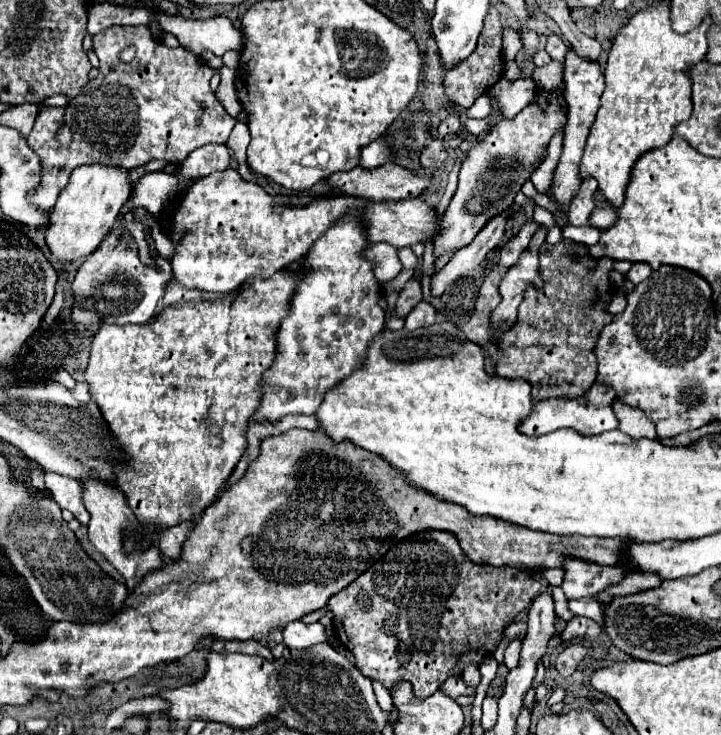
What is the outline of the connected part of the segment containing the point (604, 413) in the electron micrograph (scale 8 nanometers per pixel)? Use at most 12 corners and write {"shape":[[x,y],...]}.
{"shape":[[595,382],[583,398],[533,406],[523,434],[615,430],[615,390]]}

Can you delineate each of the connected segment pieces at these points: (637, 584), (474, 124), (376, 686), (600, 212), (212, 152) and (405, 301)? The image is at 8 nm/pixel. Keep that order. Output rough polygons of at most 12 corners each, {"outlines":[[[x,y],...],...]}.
{"outlines":[[[633,574],[599,594],[599,602],[659,586],[655,574]],[[467,119],[465,129],[475,136],[487,132],[492,122]],[[377,680],[372,685],[378,704],[390,713],[393,703],[389,692]],[[595,208],[589,224],[599,230],[615,222],[615,212],[609,208]],[[225,144],[193,150],[183,162],[181,186],[225,170],[231,154]],[[409,280],[399,292],[395,314],[405,318],[423,300],[421,284]]]}

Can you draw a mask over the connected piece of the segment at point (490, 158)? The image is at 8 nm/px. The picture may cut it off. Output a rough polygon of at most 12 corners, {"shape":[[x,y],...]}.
{"shape":[[531,102],[469,150],[433,240],[459,252],[513,204],[565,122]]}

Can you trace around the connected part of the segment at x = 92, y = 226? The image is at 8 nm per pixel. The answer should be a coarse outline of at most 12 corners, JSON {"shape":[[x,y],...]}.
{"shape":[[83,164],[51,210],[57,260],[91,254],[119,222],[131,170]]}

